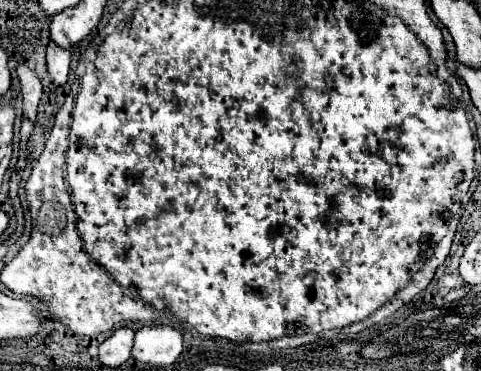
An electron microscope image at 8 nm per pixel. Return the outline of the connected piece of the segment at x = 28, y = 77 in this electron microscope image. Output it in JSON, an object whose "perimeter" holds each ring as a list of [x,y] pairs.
{"perimeter":[[[18,65],[16,67],[16,73],[18,73],[18,79],[20,79],[20,93],[22,93],[22,111],[24,111],[24,117],[32,117],[34,119],[36,109],[38,109],[38,103],[40,103],[40,97],[42,97],[42,83],[36,77],[36,73],[30,71],[24,65]]]}

